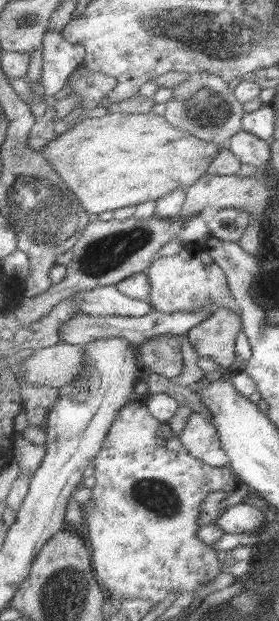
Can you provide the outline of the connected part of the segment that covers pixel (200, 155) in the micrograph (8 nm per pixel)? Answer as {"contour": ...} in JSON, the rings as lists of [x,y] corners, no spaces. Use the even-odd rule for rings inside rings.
{"contour":[[[153,112],[148,114],[143,113],[107,113],[105,116],[99,118],[86,118],[74,125],[72,129],[60,134],[58,139],[52,141],[46,150],[43,152],[47,161],[55,168],[62,178],[64,178],[65,184],[80,198],[82,205],[86,208],[88,213],[101,214],[105,211],[116,211],[116,209],[122,209],[122,207],[128,207],[128,205],[140,205],[140,203],[146,203],[146,201],[152,201],[176,191],[176,189],[188,189],[194,183],[197,183],[200,177],[208,173],[209,168],[213,162],[217,159],[218,153],[220,153],[220,147],[224,146],[216,144],[216,142],[208,142],[202,138],[196,137],[194,134],[188,132],[188,130],[182,130],[178,126],[173,126],[164,115],[157,115]]]}

